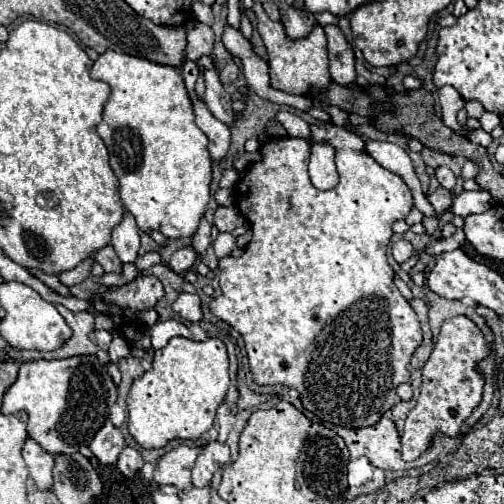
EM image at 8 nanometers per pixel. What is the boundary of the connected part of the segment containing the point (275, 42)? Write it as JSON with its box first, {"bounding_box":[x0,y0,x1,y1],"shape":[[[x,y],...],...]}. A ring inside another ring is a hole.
{"bounding_box":[253,4,331,94],"shape":[[[261,4],[253,6],[253,12],[257,14],[257,30],[265,42],[267,54],[269,54],[269,76],[271,86],[279,88],[289,94],[309,94],[309,90],[321,90],[325,92],[325,86],[329,86],[331,74],[329,74],[329,58],[327,58],[327,40],[323,26],[313,26],[313,30],[305,38],[289,38],[285,34],[285,28],[281,22],[273,22]]]}

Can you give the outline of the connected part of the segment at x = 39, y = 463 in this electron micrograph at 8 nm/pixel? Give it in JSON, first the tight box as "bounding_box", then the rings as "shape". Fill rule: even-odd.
{"bounding_box":[23,438,53,490],"shape":[[[27,438],[25,446],[23,446],[23,458],[29,466],[35,486],[41,490],[49,490],[53,486],[53,478],[51,478],[53,456],[47,450],[41,450],[41,446],[37,446],[37,442],[33,442],[33,438]]]}

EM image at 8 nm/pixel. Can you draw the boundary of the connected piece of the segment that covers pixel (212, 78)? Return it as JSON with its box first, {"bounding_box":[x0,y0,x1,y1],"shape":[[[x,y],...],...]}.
{"bounding_box":[197,56,233,126],"shape":[[[201,56],[197,60],[197,68],[203,72],[203,80],[207,84],[205,90],[205,104],[213,112],[215,118],[221,122],[233,126],[233,108],[231,108],[231,96],[225,92],[223,84],[219,82],[219,72],[211,60],[211,56]]]}

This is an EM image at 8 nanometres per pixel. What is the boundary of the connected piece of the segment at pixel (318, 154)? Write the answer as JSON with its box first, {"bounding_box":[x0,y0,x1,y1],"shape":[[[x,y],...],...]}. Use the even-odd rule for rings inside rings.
{"bounding_box":[309,142,337,190],"shape":[[[313,142],[311,148],[311,162],[309,162],[309,176],[315,188],[319,190],[331,190],[333,186],[337,186],[337,170],[335,170],[335,162],[333,162],[335,150],[327,144],[317,144]]]}

